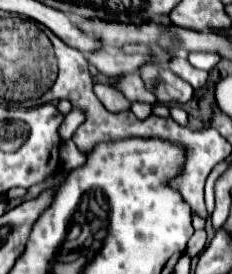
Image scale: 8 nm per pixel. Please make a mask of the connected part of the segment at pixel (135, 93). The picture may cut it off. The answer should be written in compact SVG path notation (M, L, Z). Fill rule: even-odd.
M132 72L132 76L124 76L124 80L112 82L112 86L122 92L130 102L146 102L156 104L156 96L144 88L144 82L140 80L138 72Z

